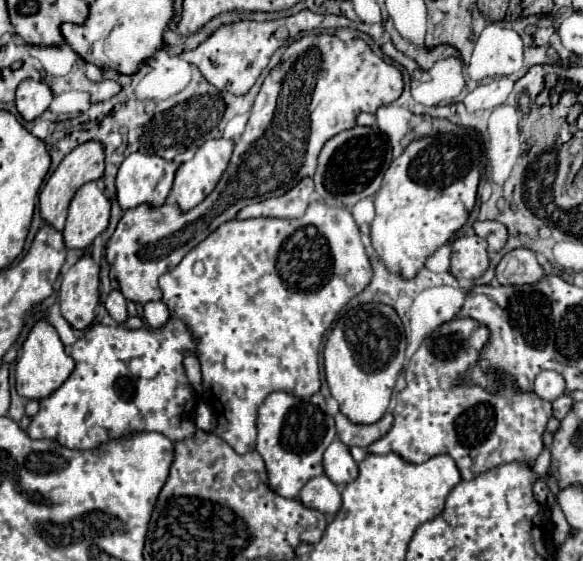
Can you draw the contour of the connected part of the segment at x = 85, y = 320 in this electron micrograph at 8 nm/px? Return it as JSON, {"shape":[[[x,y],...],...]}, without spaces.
{"shape":[[[88,255],[80,257],[62,277],[58,293],[62,317],[74,329],[86,329],[96,317],[96,305],[100,299],[98,265],[94,259]]]}

